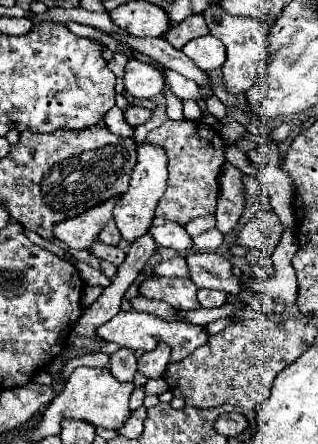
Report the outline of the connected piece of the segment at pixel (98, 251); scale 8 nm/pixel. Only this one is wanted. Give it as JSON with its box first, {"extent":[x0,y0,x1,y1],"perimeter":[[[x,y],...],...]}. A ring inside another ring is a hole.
{"extent":[90,240,126,266],"perimeter":[[[98,240],[90,246],[90,252],[96,254],[98,258],[104,258],[104,260],[112,262],[114,266],[120,266],[120,264],[124,262],[124,258],[126,258],[126,254],[124,254],[120,248],[116,248],[116,246],[106,246],[106,244],[98,242]]]}

